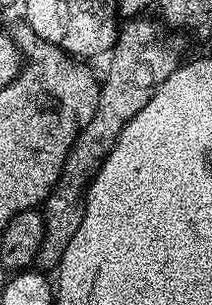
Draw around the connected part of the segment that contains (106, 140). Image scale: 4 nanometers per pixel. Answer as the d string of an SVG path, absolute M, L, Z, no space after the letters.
M129 19L125 23L128 25L119 29L116 46L110 52L112 61L108 64L108 73L102 76L98 110L72 143L60 180L42 205L44 237L36 259L41 269L55 269L59 265L70 238L74 238L82 222L86 178L95 176L124 127L133 120L134 114L138 114L138 110L142 110L142 106L154 98L158 86L162 86L162 82L166 82L166 78L170 78L170 74L174 74L174 70L182 63L179 46L170 37L164 36L165 29L155 19L148 19Z

